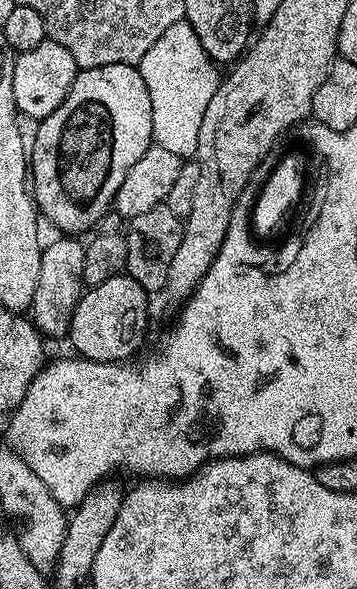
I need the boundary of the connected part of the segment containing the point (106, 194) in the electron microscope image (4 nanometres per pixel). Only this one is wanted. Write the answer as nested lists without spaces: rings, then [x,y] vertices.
[[[122,63],[82,68],[76,74],[65,101],[61,101],[61,105],[57,105],[49,117],[38,120],[33,131],[29,179],[33,184],[33,198],[40,216],[59,230],[56,232],[71,237],[82,236],[82,231],[90,232],[90,227],[106,211],[112,210],[117,189],[121,189],[121,181],[125,181],[125,173],[129,173],[129,169],[133,169],[133,165],[137,165],[137,161],[141,161],[143,154],[152,147],[152,129],[153,105],[138,66]]]

